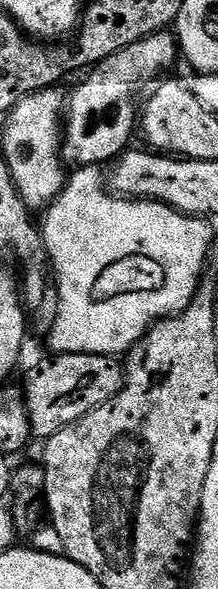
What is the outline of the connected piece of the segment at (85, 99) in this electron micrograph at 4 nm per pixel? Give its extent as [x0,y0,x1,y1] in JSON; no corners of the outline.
[62,31,179,167]

